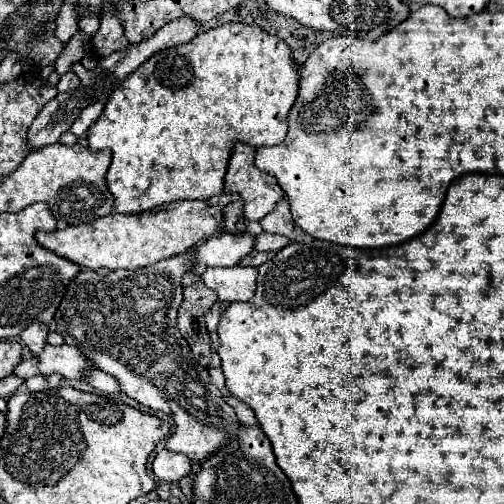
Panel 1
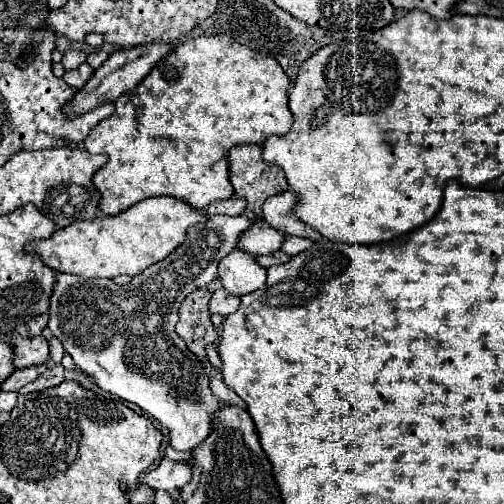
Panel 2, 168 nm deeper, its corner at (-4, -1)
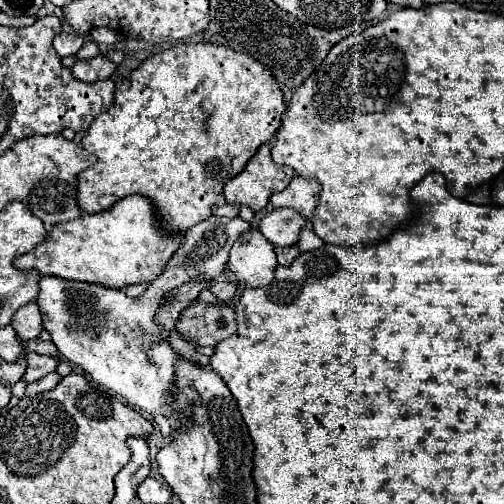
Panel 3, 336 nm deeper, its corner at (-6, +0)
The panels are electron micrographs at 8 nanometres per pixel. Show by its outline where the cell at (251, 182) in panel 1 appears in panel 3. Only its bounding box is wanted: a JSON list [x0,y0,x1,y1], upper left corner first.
[224,145,294,211]

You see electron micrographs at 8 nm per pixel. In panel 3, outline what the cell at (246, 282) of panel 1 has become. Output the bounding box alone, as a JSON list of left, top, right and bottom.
[226,229,278,287]

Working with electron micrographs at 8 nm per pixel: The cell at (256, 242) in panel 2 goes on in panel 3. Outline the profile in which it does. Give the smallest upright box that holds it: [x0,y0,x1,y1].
[260,207,306,247]

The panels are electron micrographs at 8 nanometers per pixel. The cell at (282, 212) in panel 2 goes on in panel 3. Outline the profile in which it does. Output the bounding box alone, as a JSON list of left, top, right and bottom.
[270,175,320,219]

